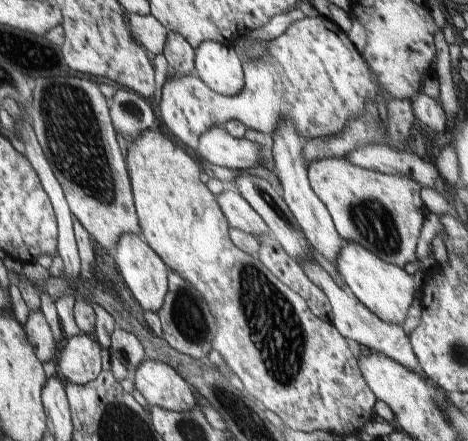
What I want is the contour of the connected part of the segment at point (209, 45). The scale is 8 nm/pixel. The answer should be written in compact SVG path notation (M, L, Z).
M205 41L195 49L195 73L216 93L235 96L245 84L242 61L232 46Z

